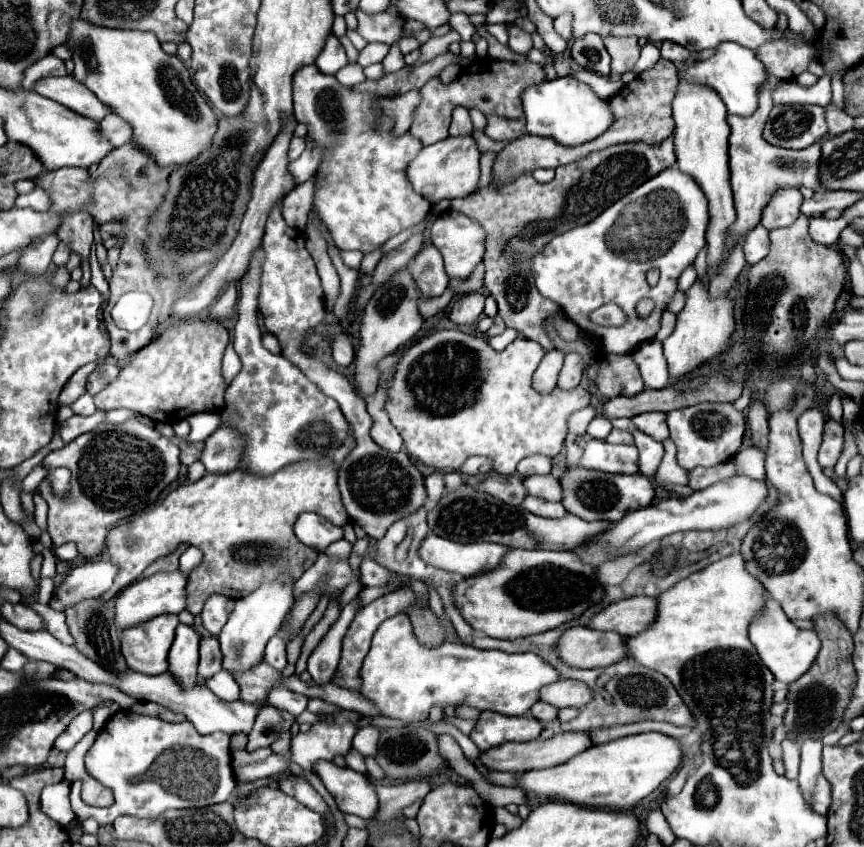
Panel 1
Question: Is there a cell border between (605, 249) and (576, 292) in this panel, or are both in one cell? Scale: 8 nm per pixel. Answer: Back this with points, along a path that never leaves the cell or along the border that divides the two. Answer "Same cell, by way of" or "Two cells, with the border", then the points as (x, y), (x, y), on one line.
Same cell, by way of (585, 255), (581, 271), (575, 280)

